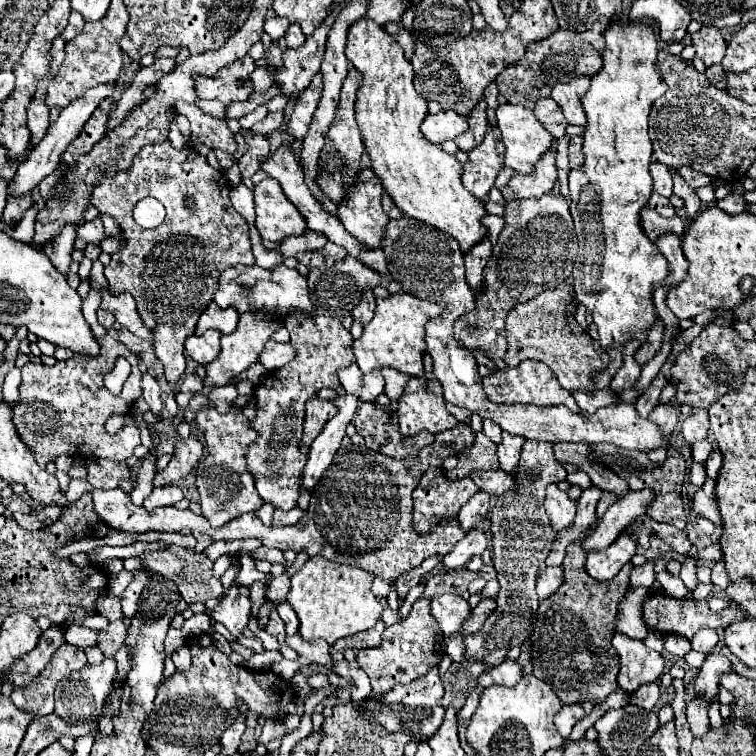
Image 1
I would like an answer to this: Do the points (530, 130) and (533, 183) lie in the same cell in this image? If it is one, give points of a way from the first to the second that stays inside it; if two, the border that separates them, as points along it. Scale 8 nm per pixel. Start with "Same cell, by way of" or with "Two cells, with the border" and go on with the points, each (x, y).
Two cells, with the border (515, 172), (532, 173), (535, 165), (540, 161), (541, 155), (544, 155), (549, 150), (549, 147), (551, 147), (554, 138)

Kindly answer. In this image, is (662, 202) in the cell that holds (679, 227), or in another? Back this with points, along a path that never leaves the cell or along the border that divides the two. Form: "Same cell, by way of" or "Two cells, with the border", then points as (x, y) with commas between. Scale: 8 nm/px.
Two cells, with the border (645, 206), (648, 207), (648, 209), (654, 209), (654, 211), (657, 211), (662, 217), (666, 217), (667, 219), (674, 217), (676, 215)

